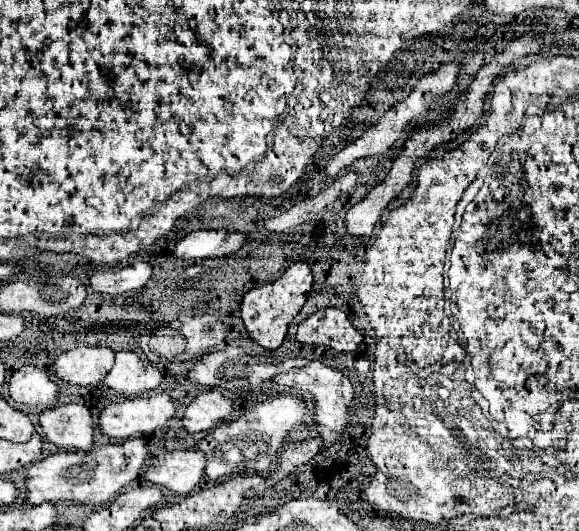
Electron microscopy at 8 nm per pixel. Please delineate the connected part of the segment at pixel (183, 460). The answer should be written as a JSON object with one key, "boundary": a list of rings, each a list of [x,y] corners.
{"boundary":[[[182,449],[158,457],[150,467],[146,467],[142,477],[164,489],[170,489],[172,493],[188,495],[204,477],[204,465],[206,457],[202,451]]]}

